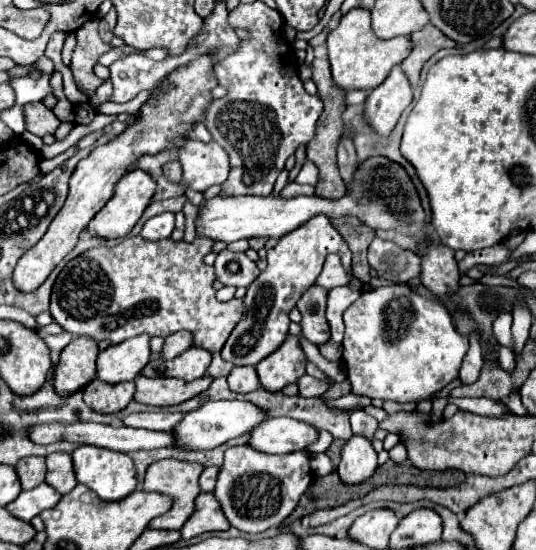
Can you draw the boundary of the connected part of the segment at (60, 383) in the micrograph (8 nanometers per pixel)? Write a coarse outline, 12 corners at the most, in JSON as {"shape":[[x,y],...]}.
{"shape":[[70,341],[54,367],[54,391],[68,397],[96,377],[98,343]]}

